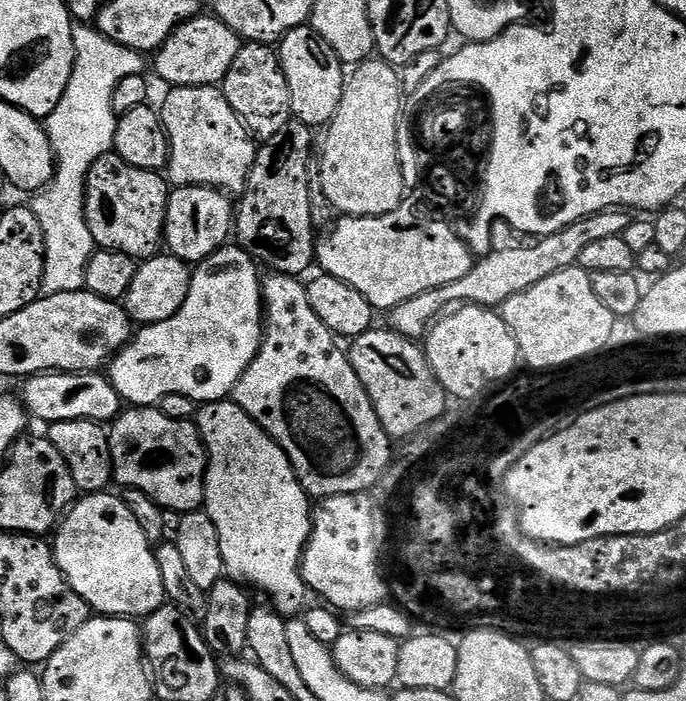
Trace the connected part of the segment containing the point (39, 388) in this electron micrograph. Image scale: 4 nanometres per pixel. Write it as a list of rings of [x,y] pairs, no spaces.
[[[41,372],[23,381],[22,403],[31,419],[44,420],[45,425],[75,420],[93,420],[102,425],[116,419],[122,411],[118,390],[107,375],[95,372]]]

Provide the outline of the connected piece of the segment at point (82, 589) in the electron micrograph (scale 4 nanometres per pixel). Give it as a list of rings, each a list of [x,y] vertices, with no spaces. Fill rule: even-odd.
[[[98,492],[77,499],[55,529],[56,540],[54,539],[52,544],[52,552],[66,582],[70,582],[72,589],[87,602],[93,613],[101,616],[146,618],[166,603],[154,544],[146,538],[142,526],[138,526],[138,518],[130,514],[123,499],[119,495],[112,495],[108,492]]]

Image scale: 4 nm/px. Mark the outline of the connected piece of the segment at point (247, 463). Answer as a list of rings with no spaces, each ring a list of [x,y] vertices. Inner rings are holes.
[[[231,399],[214,400],[199,409],[194,423],[200,429],[204,448],[208,452],[208,472],[204,475],[204,502],[208,517],[218,526],[218,542],[222,542],[224,571],[232,580],[257,588],[269,596],[271,607],[285,618],[301,615],[310,589],[300,573],[300,561],[312,533],[313,501],[298,482],[290,458]]]

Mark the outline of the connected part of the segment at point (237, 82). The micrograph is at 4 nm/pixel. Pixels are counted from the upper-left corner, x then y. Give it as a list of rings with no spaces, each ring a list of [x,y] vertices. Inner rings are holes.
[[[245,43],[240,49],[234,66],[226,74],[223,82],[224,97],[230,102],[230,110],[248,127],[257,141],[263,142],[274,138],[282,126],[294,119],[290,106],[290,82],[282,70],[280,53],[267,44]]]

